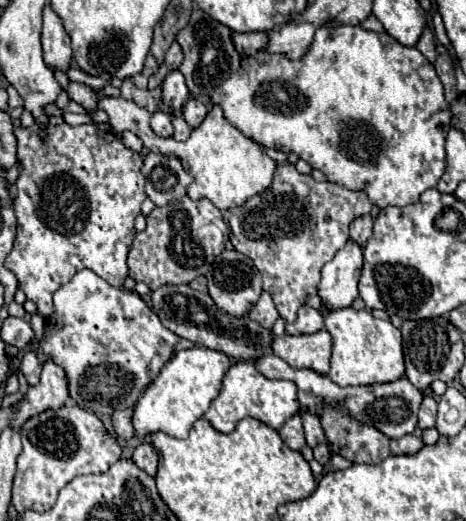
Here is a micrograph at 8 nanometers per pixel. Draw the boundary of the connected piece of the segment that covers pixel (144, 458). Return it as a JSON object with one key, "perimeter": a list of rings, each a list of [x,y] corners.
{"perimeter":[[[142,442],[136,450],[134,450],[134,458],[132,458],[142,470],[146,470],[150,476],[156,476],[156,468],[158,468],[158,452],[150,442]]]}

